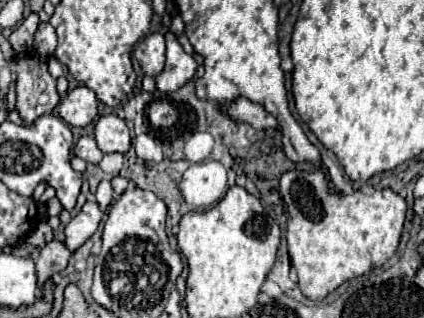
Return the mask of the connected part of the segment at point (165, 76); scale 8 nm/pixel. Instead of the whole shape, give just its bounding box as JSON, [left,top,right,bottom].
[155,32,197,94]

